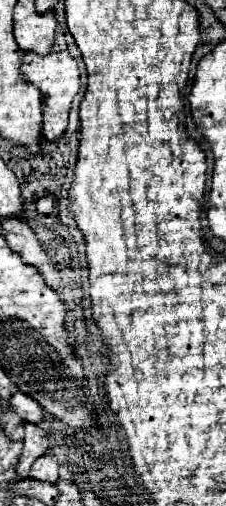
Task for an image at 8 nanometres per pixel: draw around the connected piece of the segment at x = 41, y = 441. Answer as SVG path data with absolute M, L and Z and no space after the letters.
M25 423L25 439L23 439L23 455L17 467L17 473L21 477L29 477L29 469L33 461L41 455L45 455L49 449L49 435L45 429L33 423Z

